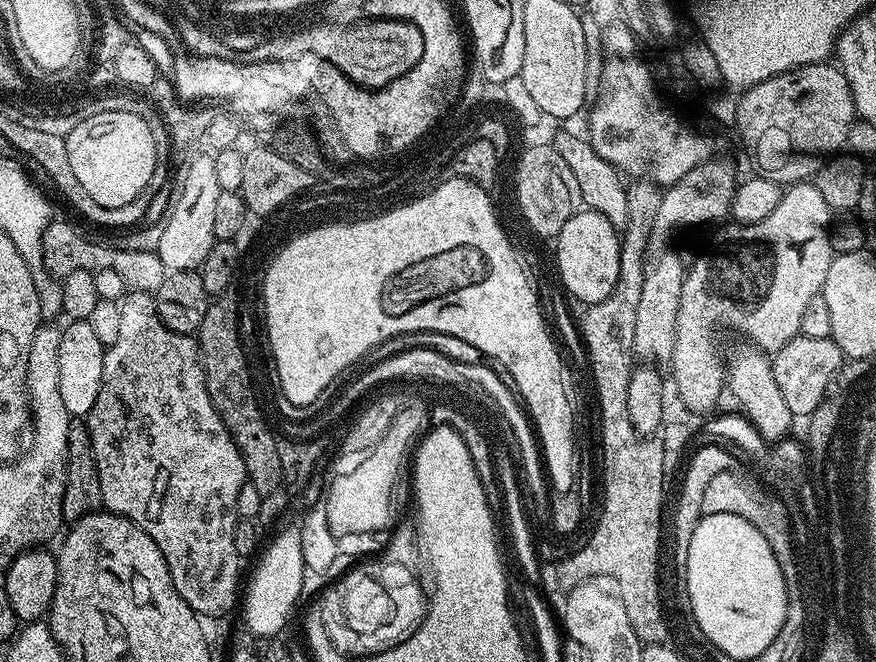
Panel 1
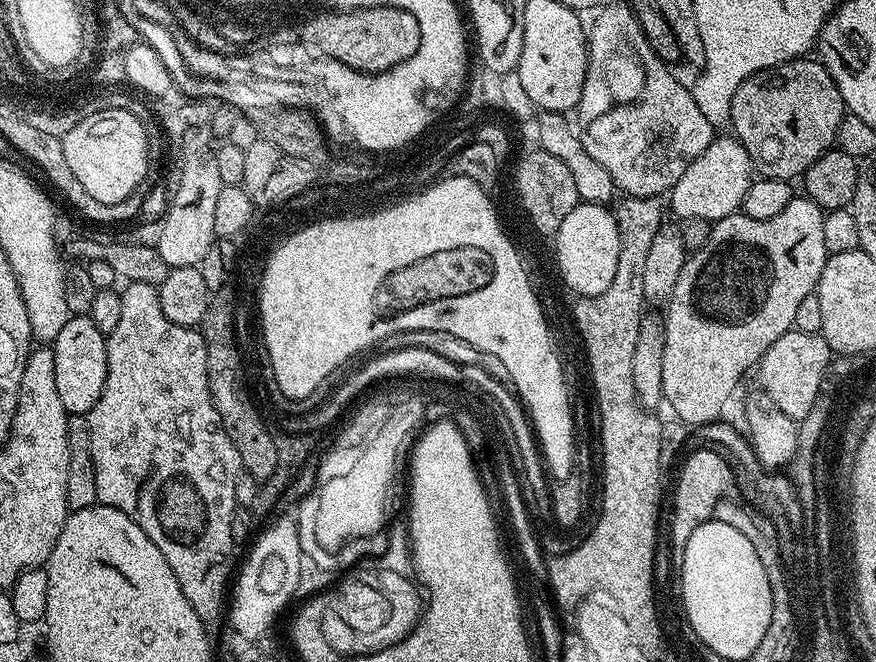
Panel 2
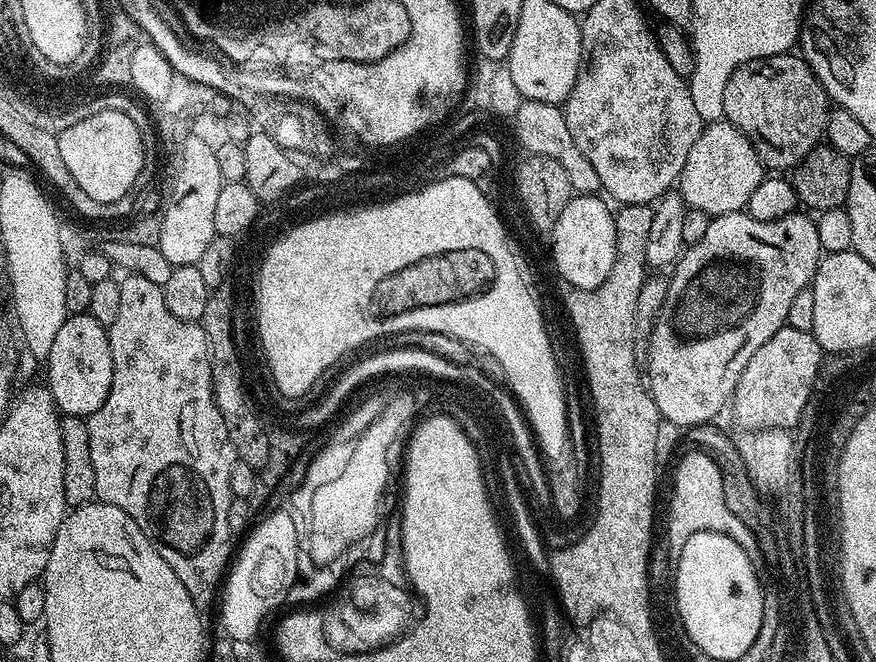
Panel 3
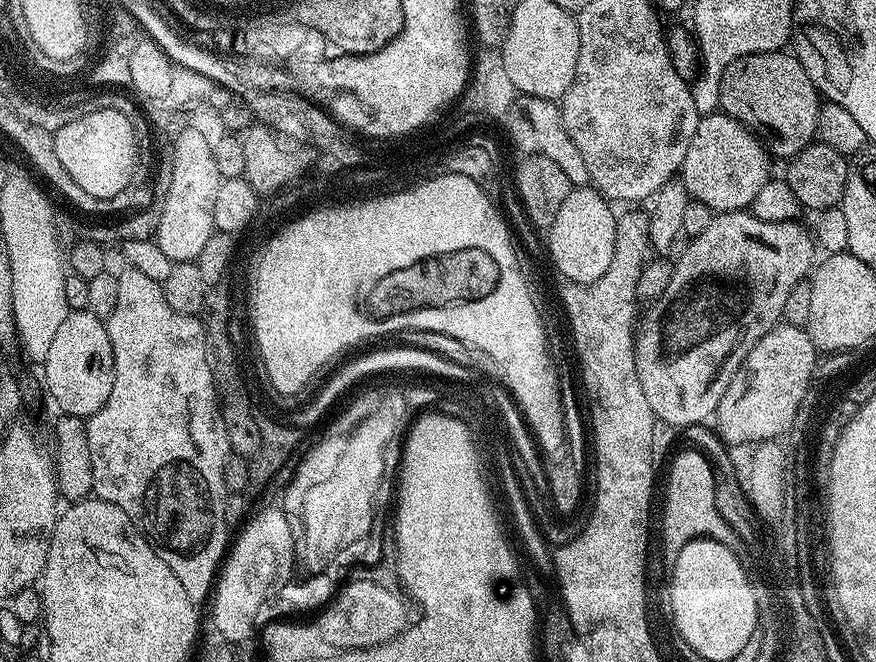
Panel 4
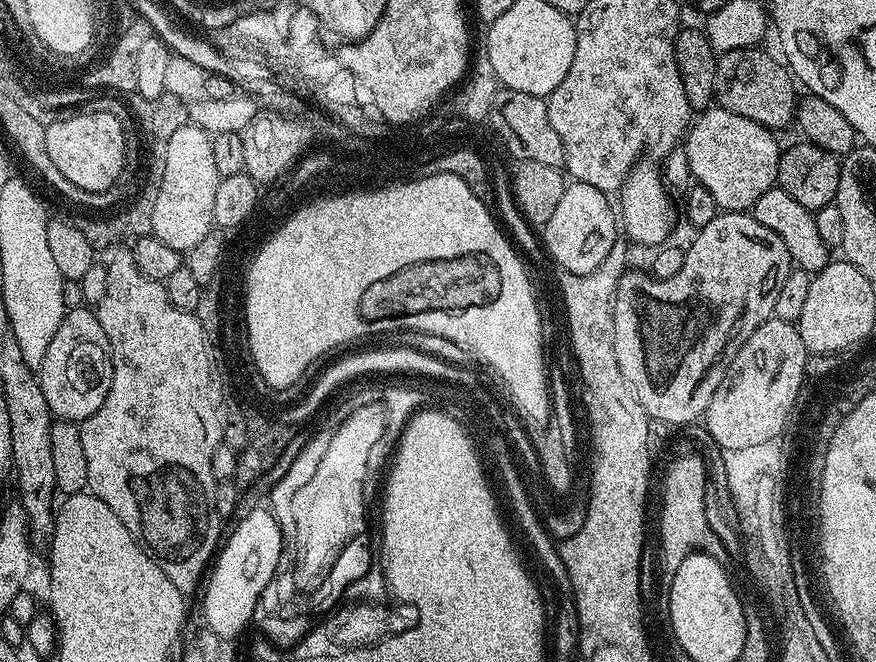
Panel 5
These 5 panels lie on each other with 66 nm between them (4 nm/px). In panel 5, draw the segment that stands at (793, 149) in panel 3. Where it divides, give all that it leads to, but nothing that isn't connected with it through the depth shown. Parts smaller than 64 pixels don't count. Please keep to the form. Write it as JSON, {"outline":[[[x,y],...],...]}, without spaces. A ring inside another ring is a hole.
{"outline":[[[763,47],[739,48],[729,52],[719,53],[717,62],[717,82],[715,103],[721,108],[730,110],[734,114],[742,114],[742,118],[750,118],[750,122],[758,122],[764,128],[781,130],[787,124],[793,123],[798,103],[797,81],[791,71],[783,63],[780,64],[768,52],[763,52]]]}

